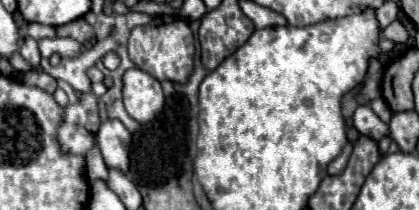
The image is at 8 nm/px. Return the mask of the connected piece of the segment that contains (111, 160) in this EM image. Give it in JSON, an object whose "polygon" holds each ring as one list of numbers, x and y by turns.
{"polygon":[[110,119,100,125,100,131,96,137,98,137,98,147,106,167,128,173,128,165,130,165,128,153,130,153,130,141,132,141,130,131,118,119]]}

